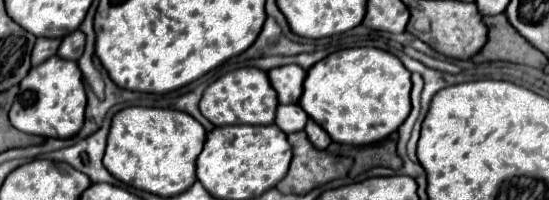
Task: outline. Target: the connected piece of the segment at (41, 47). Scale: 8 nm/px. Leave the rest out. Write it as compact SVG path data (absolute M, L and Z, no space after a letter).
M38 37L36 45L34 45L34 51L32 51L32 65L40 65L42 61L50 59L52 55L56 55L58 51L58 45L60 45L60 39L46 39L46 37Z

